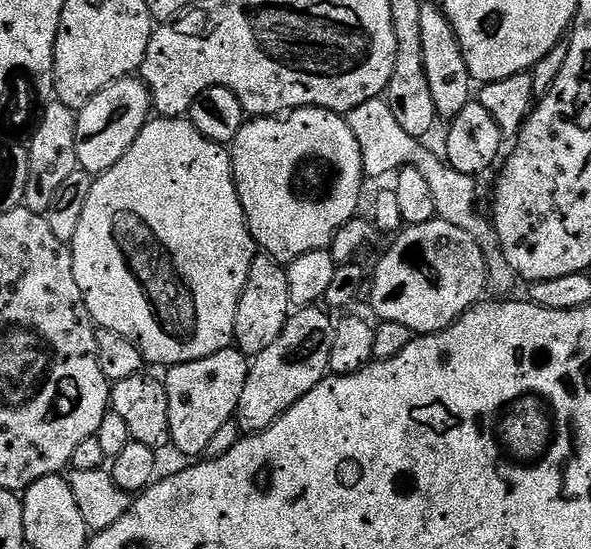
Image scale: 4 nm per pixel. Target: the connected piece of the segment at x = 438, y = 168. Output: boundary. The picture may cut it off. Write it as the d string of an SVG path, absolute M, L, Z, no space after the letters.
M425 151L419 160L420 169L427 177L428 184L431 185L431 193L435 193L437 218L447 221L451 225L456 225L457 228L463 229L463 233L475 237L475 245L479 245L479 249L483 249L485 254L488 294L493 297L512 296L509 294L519 286L519 280L515 269L511 269L510 263L507 262L507 253L503 253L501 242L492 222L486 216L484 219L480 209L477 208L478 180L474 176L459 173L454 167L449 166L440 154L437 155Z

